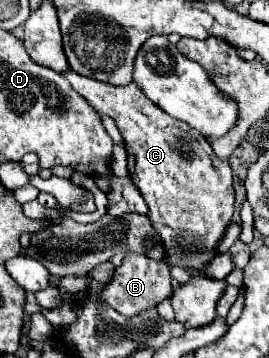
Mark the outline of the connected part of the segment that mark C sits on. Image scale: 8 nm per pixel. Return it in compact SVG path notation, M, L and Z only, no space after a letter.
M75 71L65 77L97 113L109 115L121 131L129 157L129 175L147 201L149 219L167 247L165 263L203 269L213 259L215 247L233 215L235 197L229 163L213 157L213 149L203 135L195 135L185 123L171 119L147 99L137 83L115 87L75 75Z

